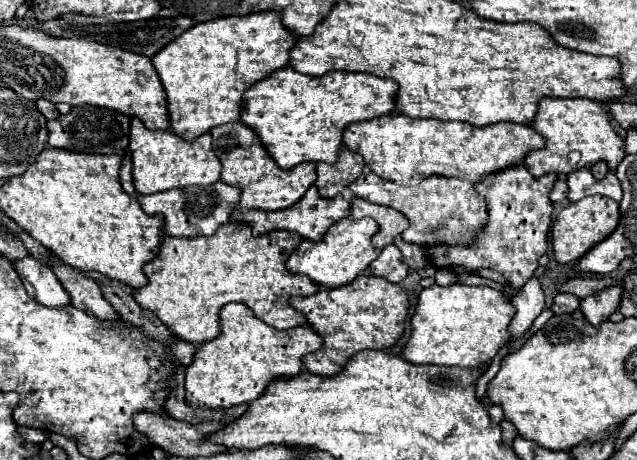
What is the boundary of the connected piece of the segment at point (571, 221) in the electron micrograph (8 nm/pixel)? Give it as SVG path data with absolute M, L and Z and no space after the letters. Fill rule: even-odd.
M600 194L586 196L578 202L568 204L552 224L552 248L554 248L556 262L568 264L582 258L584 252L588 252L594 244L604 240L614 230L618 220L620 220L618 202L612 202L610 198L604 198Z

